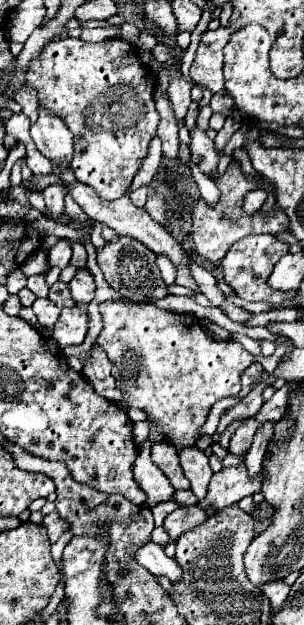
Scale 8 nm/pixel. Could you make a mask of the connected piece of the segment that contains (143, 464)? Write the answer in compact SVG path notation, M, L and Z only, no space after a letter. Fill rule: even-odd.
M146 440L140 446L138 458L134 462L134 480L146 492L146 502L142 504L146 508L152 508L154 504L158 504L162 500L168 500L174 494L174 488L168 482L168 478L150 460L150 446L152 446L152 442Z

